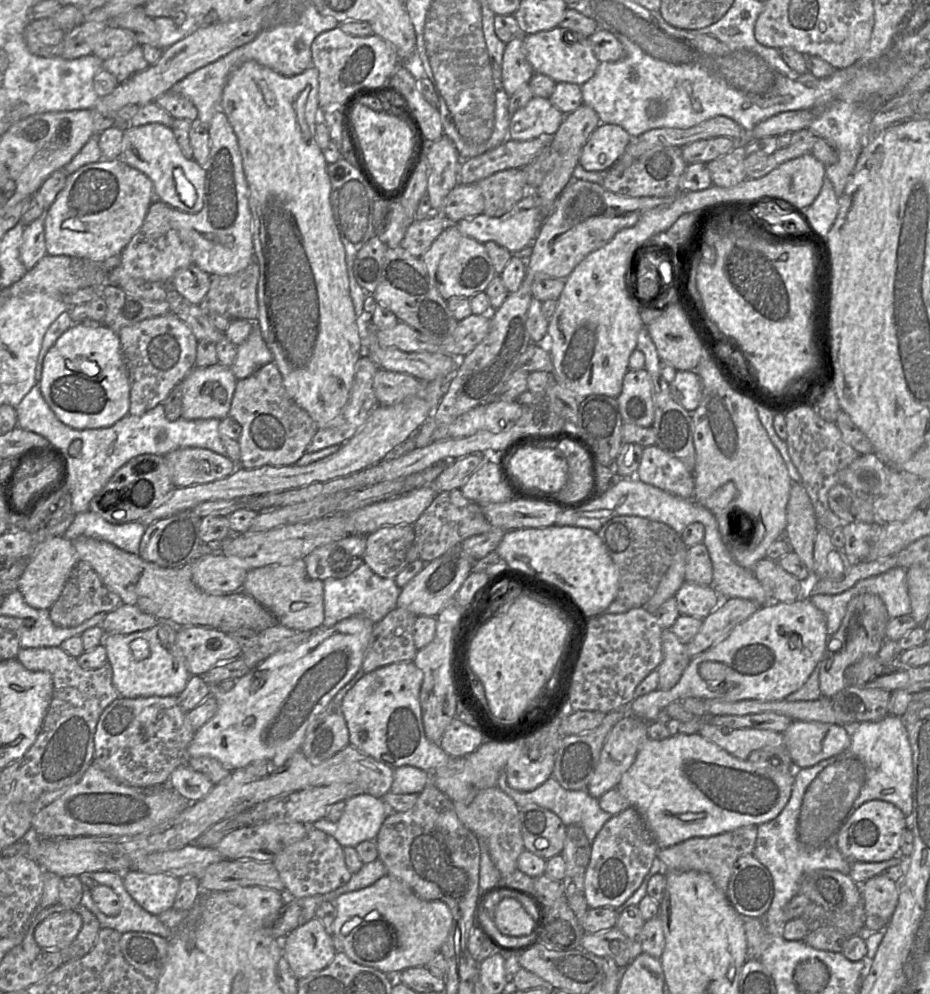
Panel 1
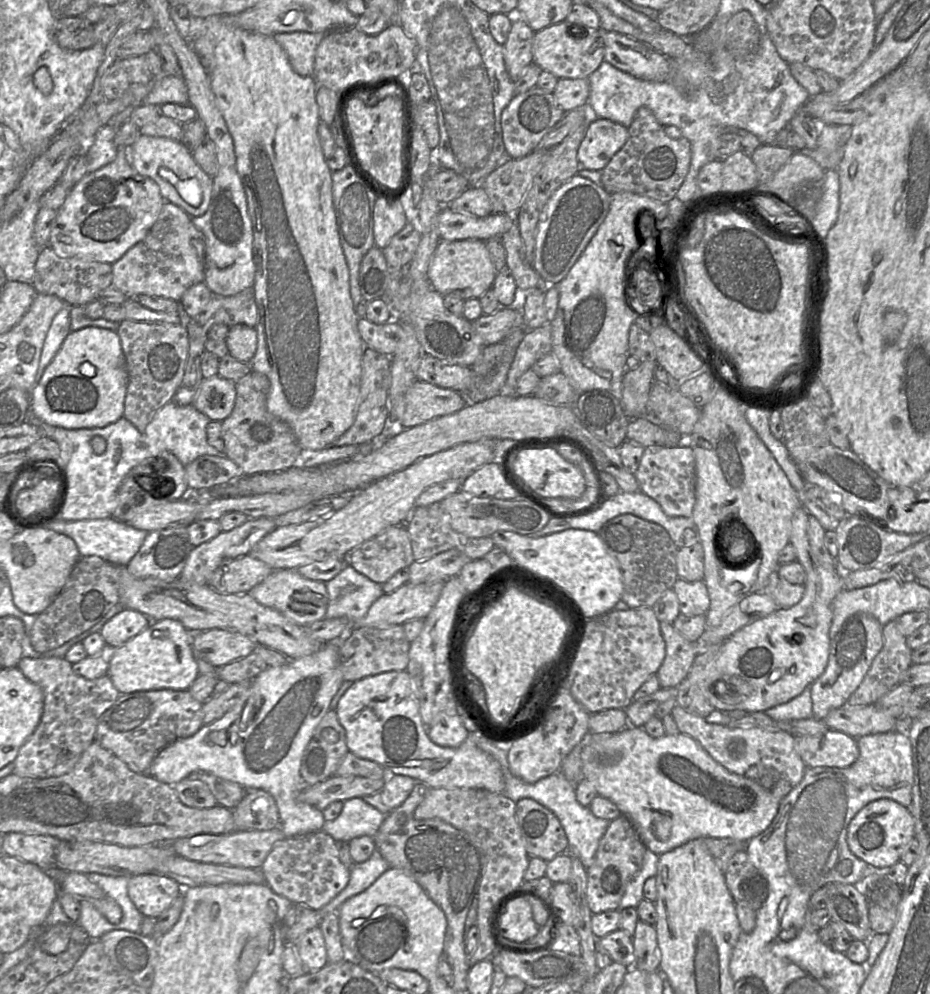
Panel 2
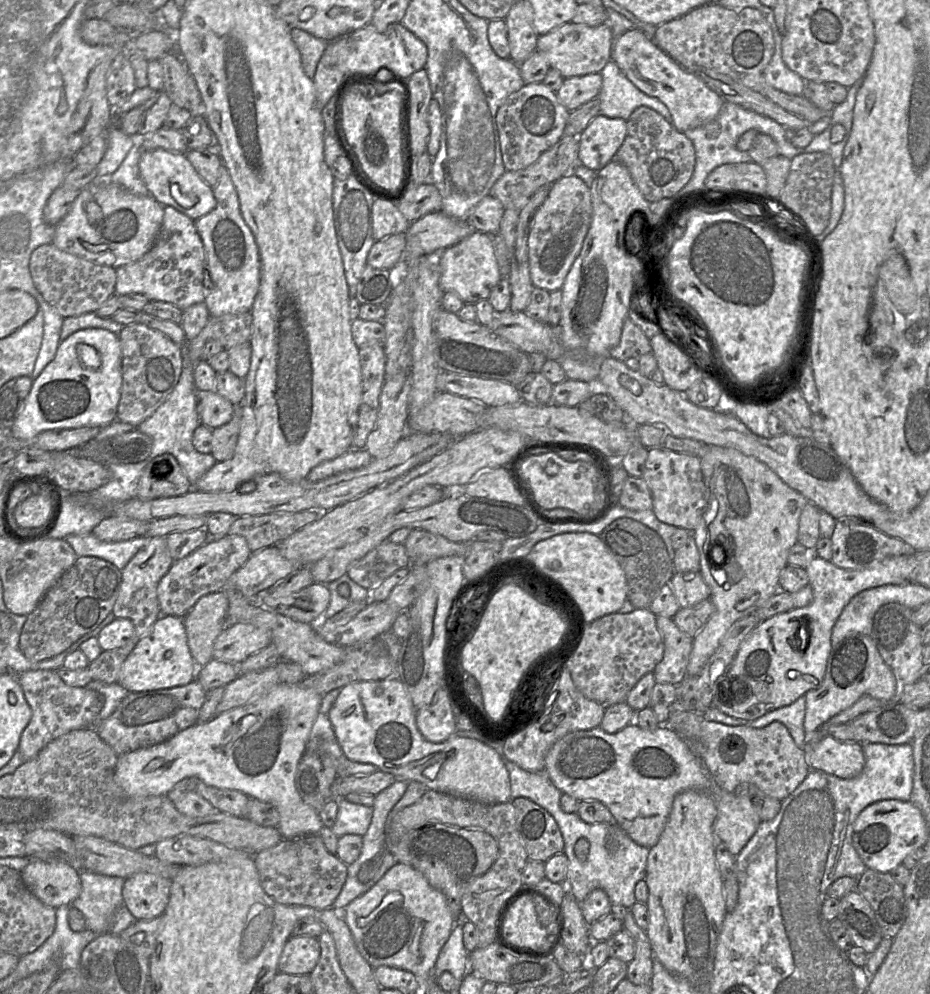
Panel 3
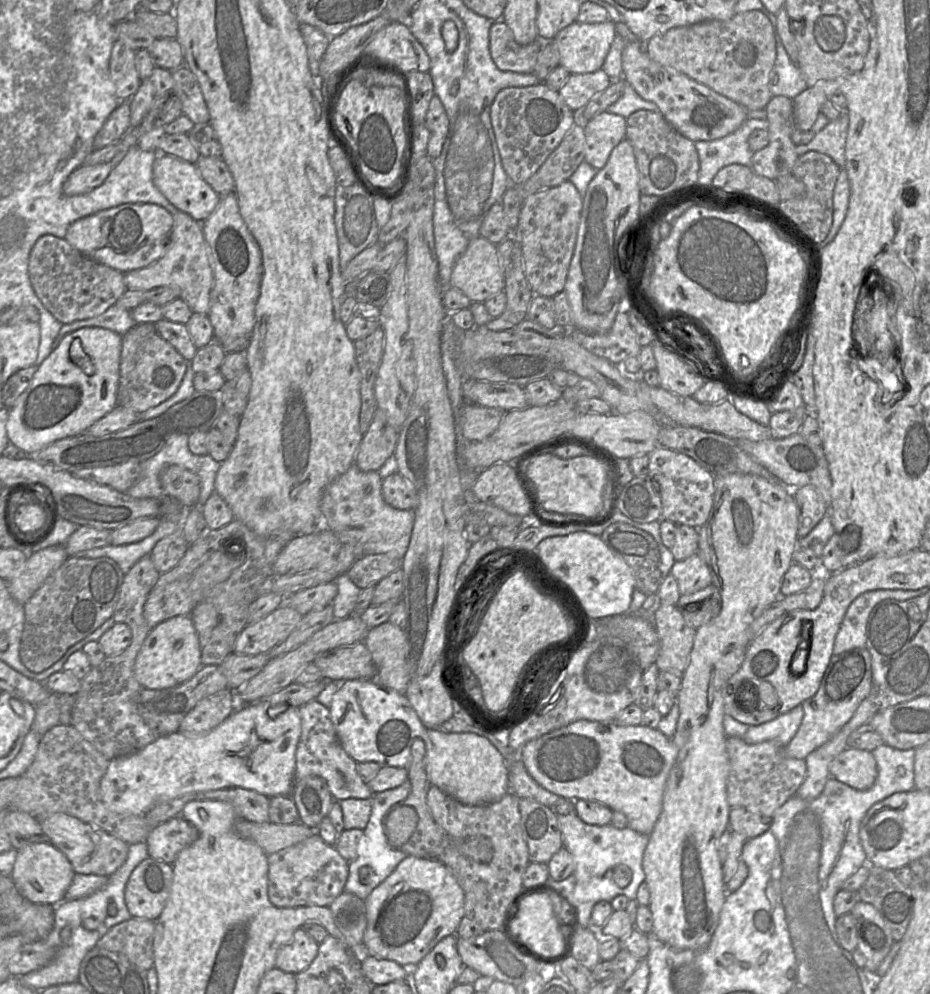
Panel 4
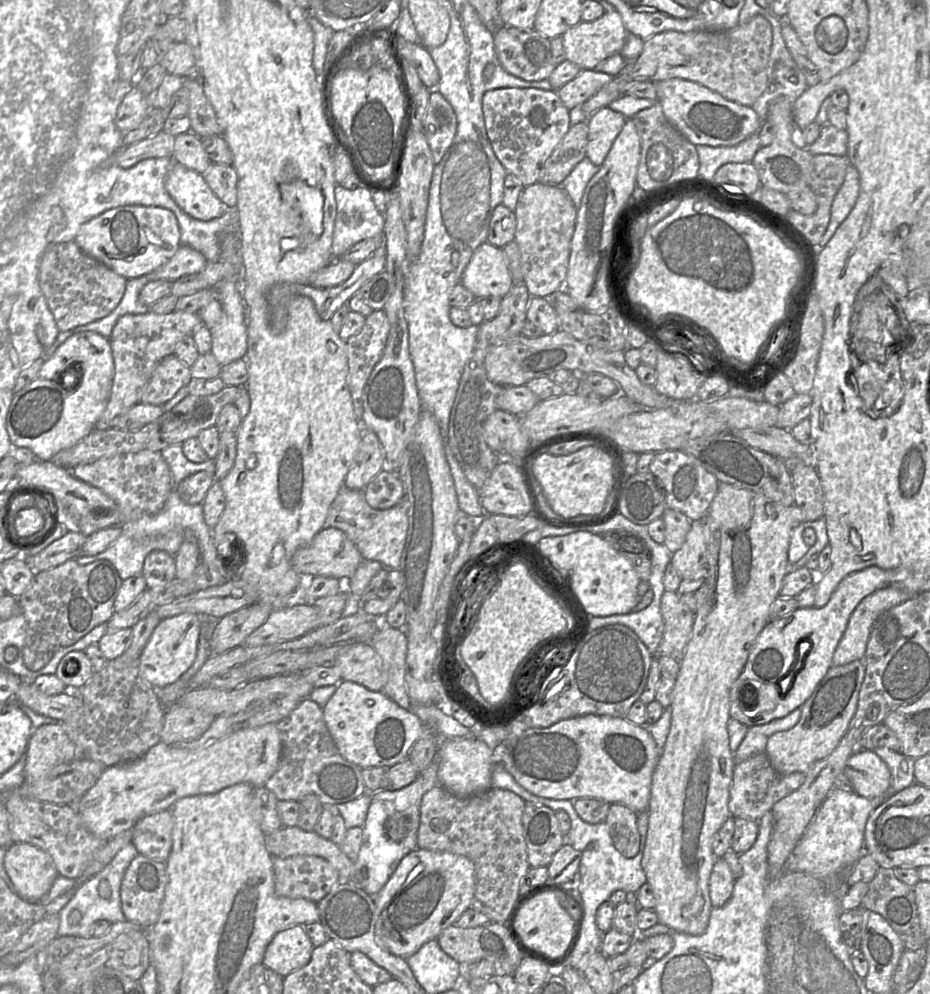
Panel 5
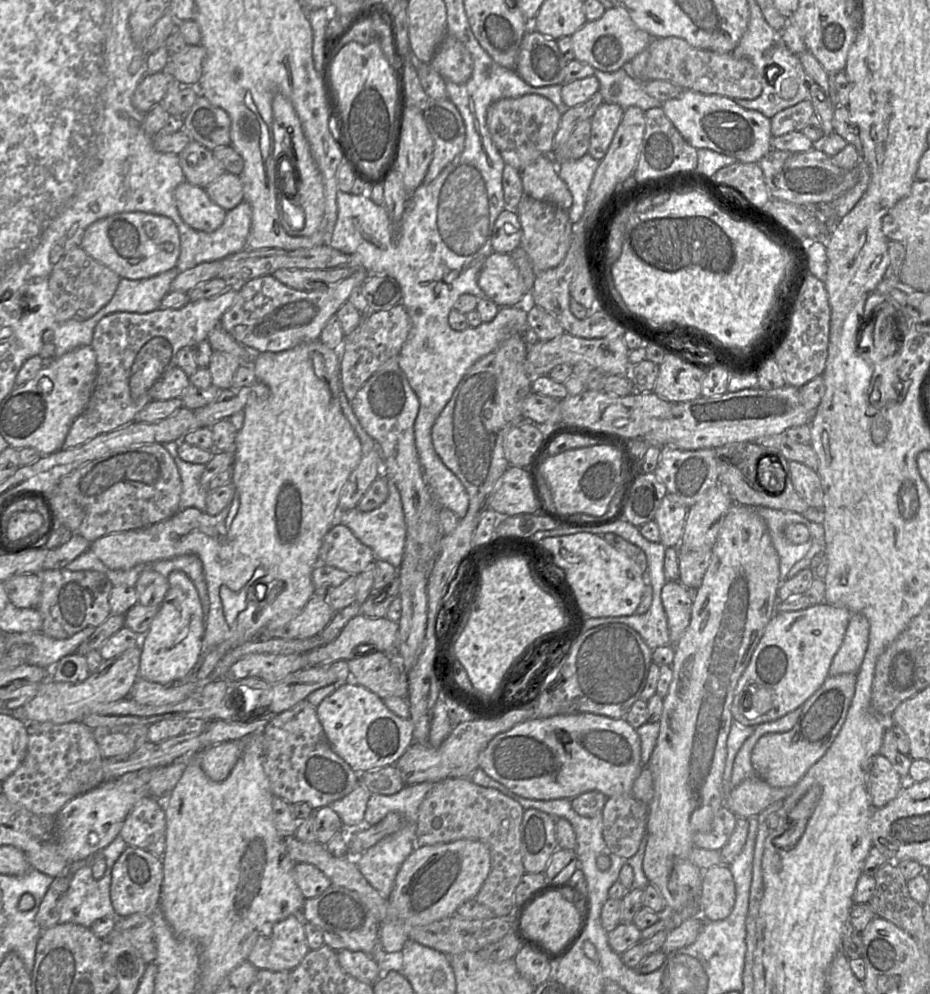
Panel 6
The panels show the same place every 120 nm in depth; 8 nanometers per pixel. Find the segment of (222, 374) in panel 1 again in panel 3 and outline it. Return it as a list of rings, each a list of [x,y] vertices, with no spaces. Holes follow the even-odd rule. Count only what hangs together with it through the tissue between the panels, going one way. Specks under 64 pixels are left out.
[[[204,391],[198,393],[197,411],[202,424],[216,429],[232,419],[235,406],[216,391]]]

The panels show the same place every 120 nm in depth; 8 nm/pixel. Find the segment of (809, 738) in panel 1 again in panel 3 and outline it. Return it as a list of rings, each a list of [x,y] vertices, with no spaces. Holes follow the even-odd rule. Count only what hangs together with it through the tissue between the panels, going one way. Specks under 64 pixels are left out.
[[[825,736],[803,746],[806,762],[811,770],[819,770],[843,779],[857,777],[865,765],[863,745],[844,742]]]

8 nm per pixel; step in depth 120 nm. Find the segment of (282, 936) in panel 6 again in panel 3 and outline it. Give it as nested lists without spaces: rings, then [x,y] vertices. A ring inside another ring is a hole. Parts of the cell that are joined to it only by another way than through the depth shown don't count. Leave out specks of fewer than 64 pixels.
[[[291,936],[282,951],[278,969],[291,975],[310,974],[320,958],[319,938]]]

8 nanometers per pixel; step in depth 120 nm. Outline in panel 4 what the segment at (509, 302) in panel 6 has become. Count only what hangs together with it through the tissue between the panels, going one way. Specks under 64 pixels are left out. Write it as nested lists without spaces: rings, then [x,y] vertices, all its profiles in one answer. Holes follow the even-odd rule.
[[[482,236],[473,239],[453,267],[450,286],[460,289],[471,302],[484,302],[504,290],[505,270],[503,269],[496,245]]]

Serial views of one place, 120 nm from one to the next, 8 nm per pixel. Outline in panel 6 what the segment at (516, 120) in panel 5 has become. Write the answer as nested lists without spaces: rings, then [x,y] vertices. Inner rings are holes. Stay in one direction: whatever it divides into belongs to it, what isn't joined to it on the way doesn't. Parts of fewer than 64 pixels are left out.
[[[527,94],[519,98],[504,98],[492,103],[487,110],[487,126],[492,141],[505,164],[521,172],[542,155],[552,155],[555,133],[562,112],[547,98]]]

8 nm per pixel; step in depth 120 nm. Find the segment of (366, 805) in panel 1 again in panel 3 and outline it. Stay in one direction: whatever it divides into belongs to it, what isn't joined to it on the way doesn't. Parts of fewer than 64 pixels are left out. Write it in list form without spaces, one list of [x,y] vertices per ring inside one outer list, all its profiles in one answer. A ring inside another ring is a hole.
[[[339,798],[336,821],[331,830],[337,837],[356,834],[361,837],[367,832],[373,816],[373,807],[355,804],[346,798]]]

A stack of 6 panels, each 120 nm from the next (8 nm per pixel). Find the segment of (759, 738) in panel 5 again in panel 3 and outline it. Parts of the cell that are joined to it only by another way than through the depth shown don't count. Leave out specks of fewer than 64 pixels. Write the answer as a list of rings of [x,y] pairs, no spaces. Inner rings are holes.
[[[804,695],[788,706],[770,711],[754,721],[748,721],[747,726],[759,729],[773,722],[780,722],[788,729],[795,744],[803,747],[808,737],[804,730],[805,709]]]

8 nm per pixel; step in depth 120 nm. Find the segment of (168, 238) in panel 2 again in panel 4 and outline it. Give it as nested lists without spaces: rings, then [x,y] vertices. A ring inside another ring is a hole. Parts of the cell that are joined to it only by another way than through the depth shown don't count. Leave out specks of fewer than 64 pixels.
[[[183,211],[171,214],[173,227],[164,254],[147,267],[124,274],[126,288],[149,291],[160,286],[179,290],[179,297],[187,303],[192,313],[208,315],[210,293],[213,288],[213,271],[208,245],[205,241],[200,222]]]

